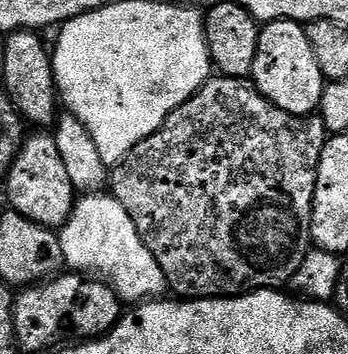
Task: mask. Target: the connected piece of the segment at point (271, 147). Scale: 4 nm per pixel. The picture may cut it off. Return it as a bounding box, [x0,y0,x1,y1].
[109,77,328,299]

